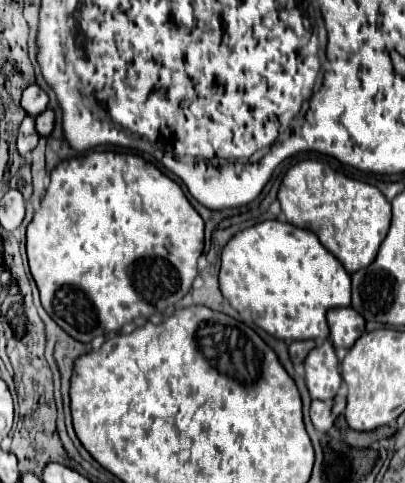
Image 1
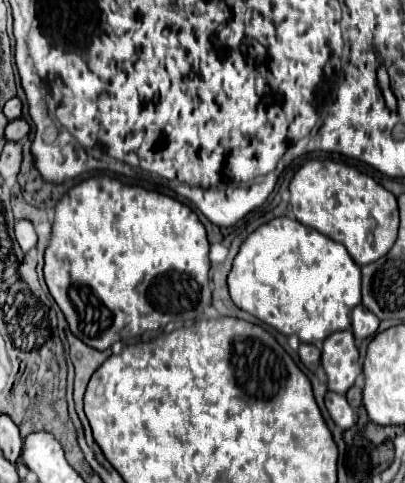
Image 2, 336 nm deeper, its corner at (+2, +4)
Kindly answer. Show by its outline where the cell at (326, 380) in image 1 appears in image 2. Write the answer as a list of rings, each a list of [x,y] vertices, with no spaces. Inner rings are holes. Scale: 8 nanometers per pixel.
[[[337,331],[323,343],[321,365],[327,373],[327,389],[345,395],[361,373],[359,351],[353,343],[353,331]]]

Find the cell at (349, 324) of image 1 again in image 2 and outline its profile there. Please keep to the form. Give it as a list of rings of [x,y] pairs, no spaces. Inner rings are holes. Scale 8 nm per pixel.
[[[357,305],[351,313],[351,329],[353,329],[353,335],[355,339],[367,339],[367,337],[373,337],[377,333],[377,327],[379,327],[379,319],[367,311],[363,305]]]

